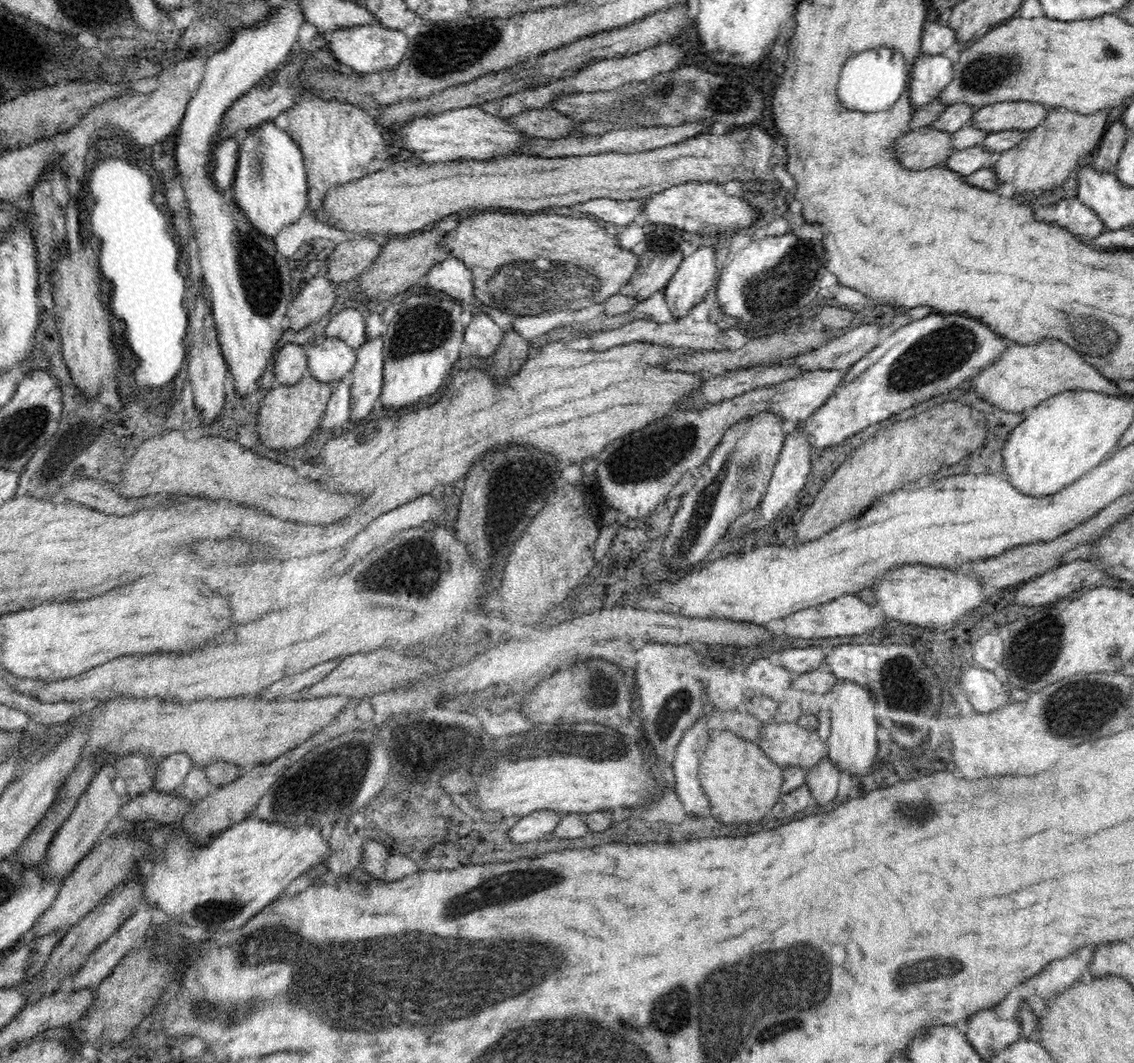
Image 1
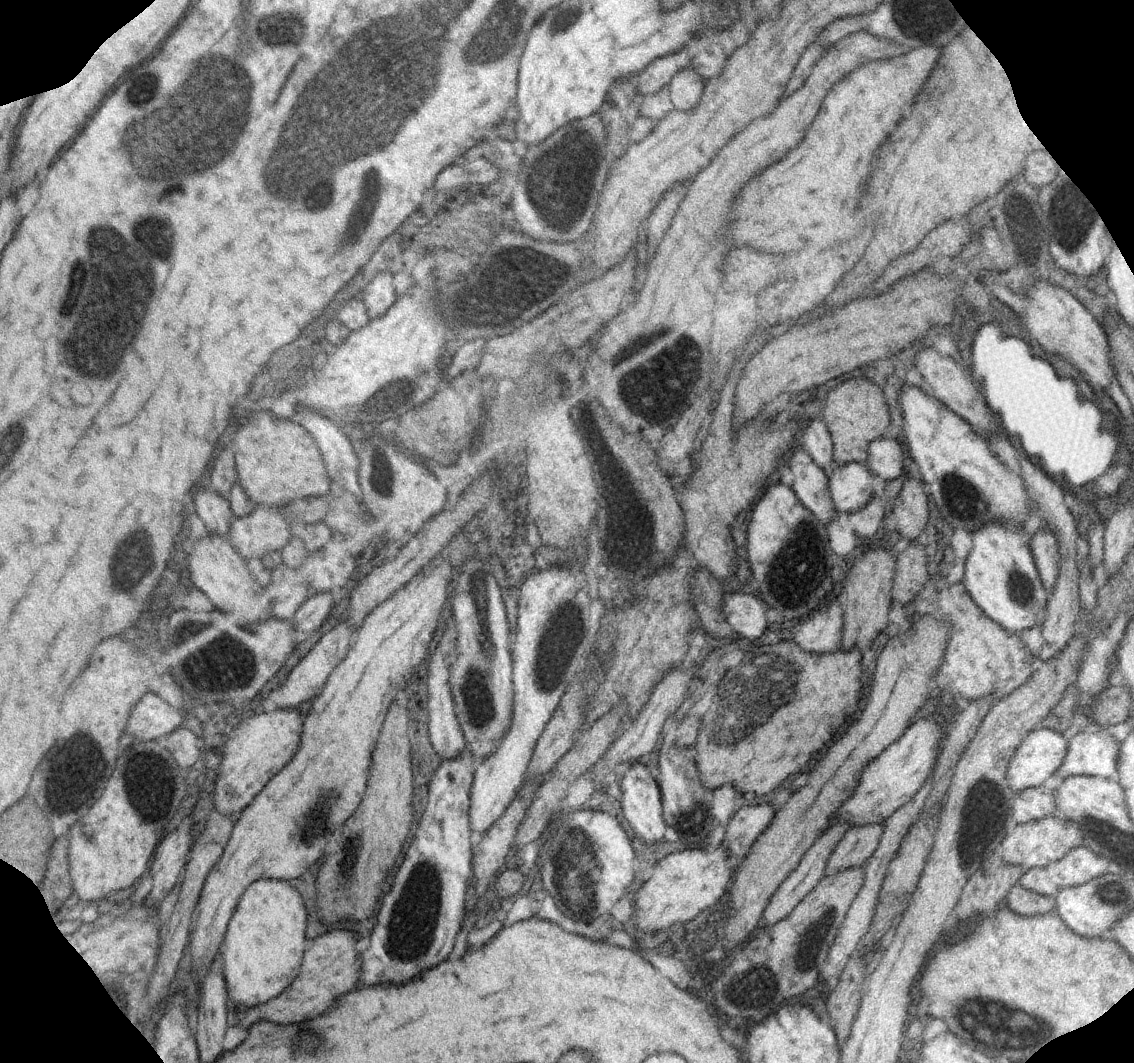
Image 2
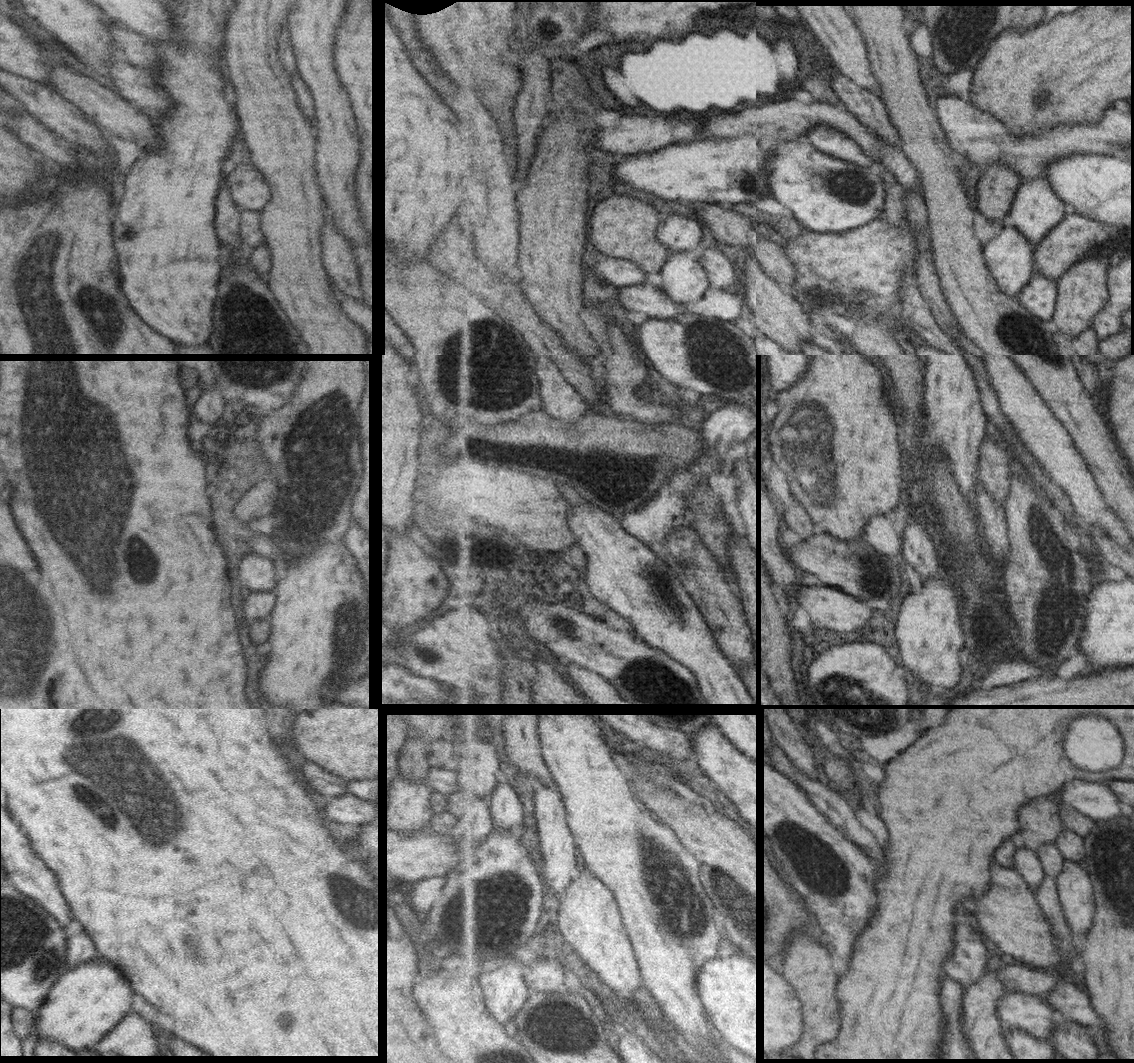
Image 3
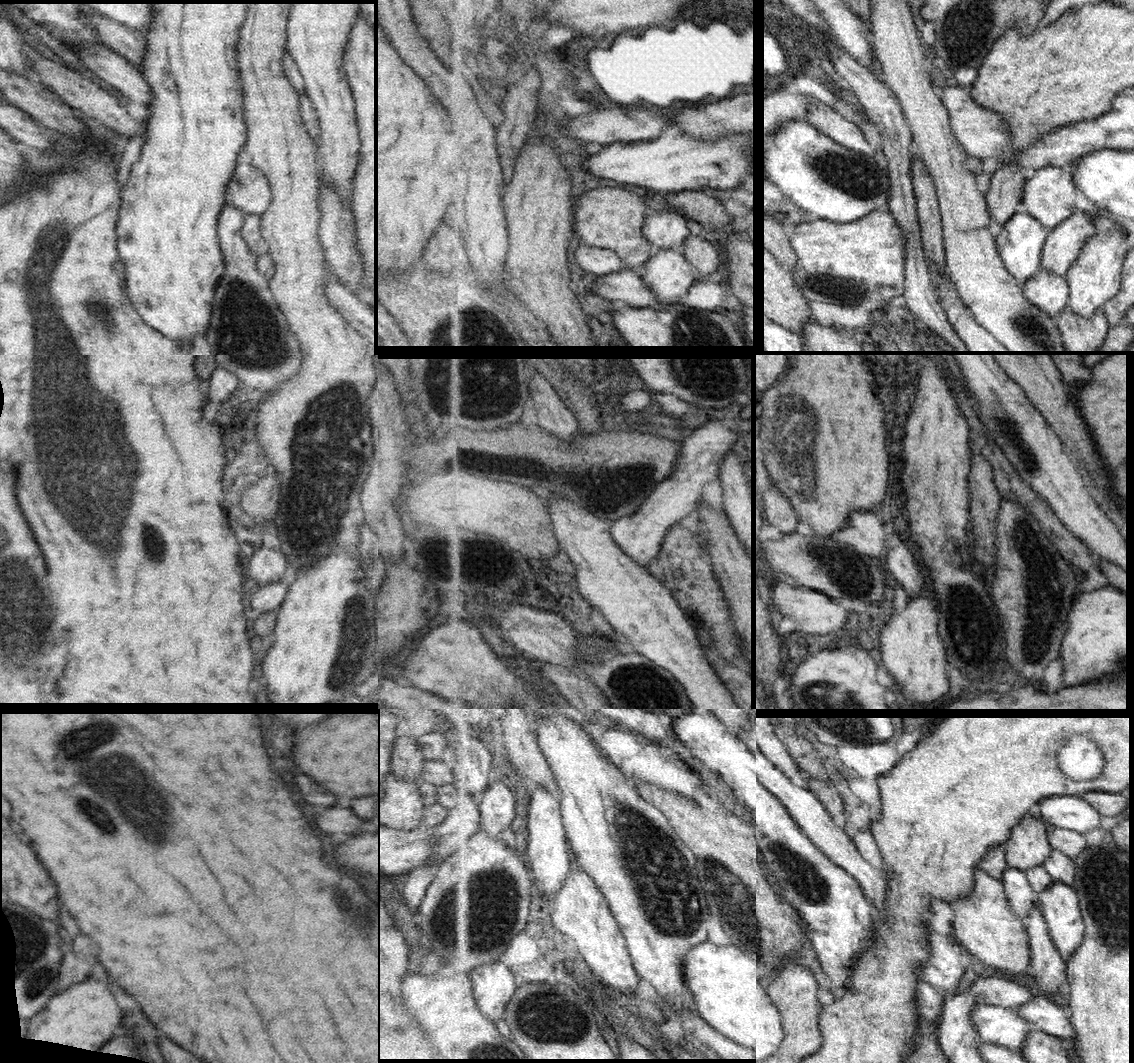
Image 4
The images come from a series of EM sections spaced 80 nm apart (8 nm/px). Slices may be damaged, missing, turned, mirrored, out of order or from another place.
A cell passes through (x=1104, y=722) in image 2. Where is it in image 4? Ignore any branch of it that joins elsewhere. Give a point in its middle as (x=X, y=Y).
(x=1007, y=189)

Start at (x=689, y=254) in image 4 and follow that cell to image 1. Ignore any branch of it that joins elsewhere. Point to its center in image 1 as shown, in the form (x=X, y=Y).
(x=349, y=324)

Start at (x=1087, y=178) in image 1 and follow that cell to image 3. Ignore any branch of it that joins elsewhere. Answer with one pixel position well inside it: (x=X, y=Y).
(x=981, y=1023)

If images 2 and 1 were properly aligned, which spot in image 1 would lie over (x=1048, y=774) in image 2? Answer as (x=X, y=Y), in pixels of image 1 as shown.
(x=363, y=25)

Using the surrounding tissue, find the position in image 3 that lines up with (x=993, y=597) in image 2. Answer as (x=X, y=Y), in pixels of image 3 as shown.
(x=848, y=213)

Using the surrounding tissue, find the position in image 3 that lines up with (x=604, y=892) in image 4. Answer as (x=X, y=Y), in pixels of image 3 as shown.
(x=611, y=903)

